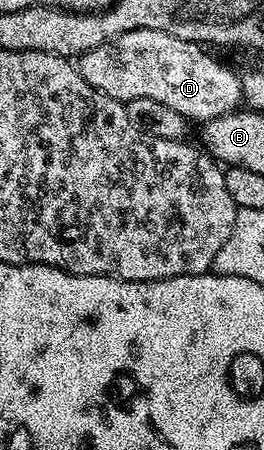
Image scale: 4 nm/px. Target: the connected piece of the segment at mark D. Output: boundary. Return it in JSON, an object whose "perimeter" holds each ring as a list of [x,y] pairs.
{"perimeter":[[[131,30],[130,33],[124,33],[112,42],[103,43],[96,49],[84,52],[79,56],[77,67],[90,85],[120,102],[150,98],[178,111],[188,121],[196,119],[198,123],[205,123],[214,117],[239,110],[243,102],[239,74],[236,75],[206,51],[209,50],[201,44],[183,41],[161,30]]]}

